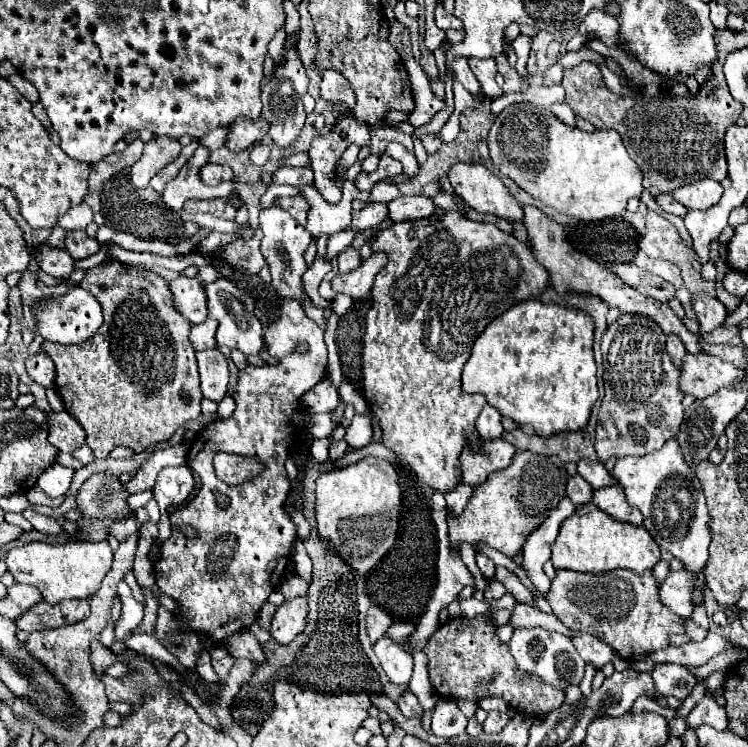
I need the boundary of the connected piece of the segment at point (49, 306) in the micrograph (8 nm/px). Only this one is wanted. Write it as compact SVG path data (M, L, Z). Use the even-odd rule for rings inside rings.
M74 287L68 295L56 297L56 299L40 299L36 305L32 305L32 315L36 321L36 333L44 341L64 343L64 345L76 345L92 337L100 325L102 325L102 307L96 301L96 297L80 287Z

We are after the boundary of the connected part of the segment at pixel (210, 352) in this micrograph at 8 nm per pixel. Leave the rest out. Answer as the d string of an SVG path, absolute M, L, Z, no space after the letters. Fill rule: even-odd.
M214 347L196 353L198 371L200 371L200 387L206 399L222 401L226 397L226 385L230 377L226 357Z

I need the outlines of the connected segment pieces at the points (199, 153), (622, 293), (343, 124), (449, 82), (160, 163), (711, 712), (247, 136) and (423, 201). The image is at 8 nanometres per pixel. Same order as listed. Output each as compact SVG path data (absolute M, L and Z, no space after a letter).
M200 145L196 149L196 153L186 161L186 165L178 171L178 175L172 181L166 183L162 199L164 199L164 203L170 209L180 211L182 205L188 199L216 199L216 197L224 197L224 199L232 201L230 199L232 189L236 191L236 182L234 180L224 182L222 185L216 185L216 187L200 183L198 171L200 171L200 167L204 163L208 163L208 157L210 157L210 149Z
M522 205L522 211L524 211L524 225L526 225L526 231L528 231L532 255L548 271L550 285L552 285L552 289L556 293L560 293L560 295L572 293L572 291L576 291L576 293L594 293L602 301L606 301L608 307L618 307L620 313L638 313L638 315L646 315L646 317L654 319L664 329L664 333L678 335L684 341L688 351L700 351L698 337L692 335L690 331L686 331L684 323L672 313L668 303L660 303L660 301L656 301L652 297L644 297L642 293L634 291L628 283L624 283L616 273L612 273L604 265L600 265L600 263L592 261L590 257L574 251L568 245L566 237L564 237L564 227L560 223L556 223L552 217L548 217L544 211L540 211L538 207Z
M342 115L326 135L312 139L308 155L314 169L314 185L328 203L337 204L342 197L340 189L332 180L336 159L346 151L350 143L364 147L368 141L368 125L354 119L352 115Z
M447 73L444 82L446 94L444 99L446 102L445 109L434 115L429 123L418 127L413 134L415 138L422 139L425 135L438 133L454 111L453 83L455 79L453 75Z
M170 135L152 137L144 147L142 157L132 165L130 179L140 183L142 187L148 187L148 181L160 169L164 169L168 163L172 163L180 155L180 149L182 149L180 143Z
M704 696L686 717L686 725L689 729L694 730L702 724L708 724L716 731L728 731L730 727L728 713L724 707L716 703L715 698Z
M238 117L232 123L232 131L230 131L230 137L228 137L226 145L230 147L230 151L248 149L254 141L262 139L268 131L270 131L270 123L262 117L258 117L258 119Z
M416 195L416 197L398 197L388 203L390 219L392 221L416 221L416 219L430 219L436 215L436 205L430 197Z

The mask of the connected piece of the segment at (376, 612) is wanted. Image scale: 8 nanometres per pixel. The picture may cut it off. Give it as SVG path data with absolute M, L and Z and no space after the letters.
M372 605L368 609L366 621L368 621L368 635L370 635L372 643L376 643L386 633L386 629L392 625L390 613L386 613L380 605Z

